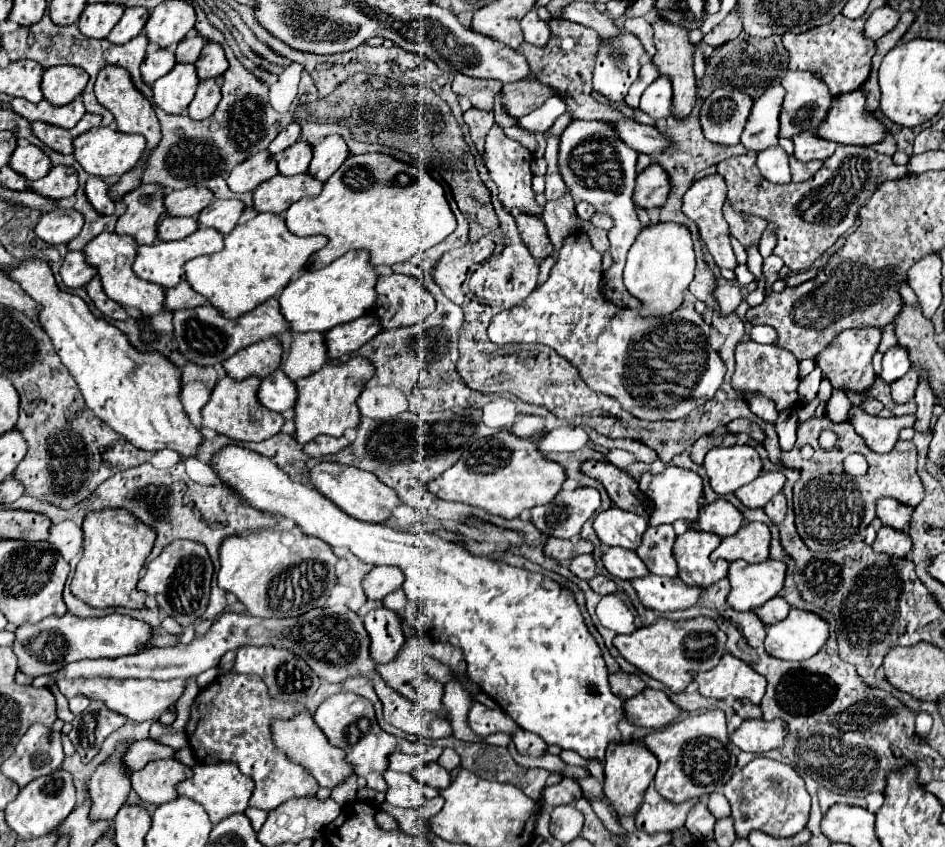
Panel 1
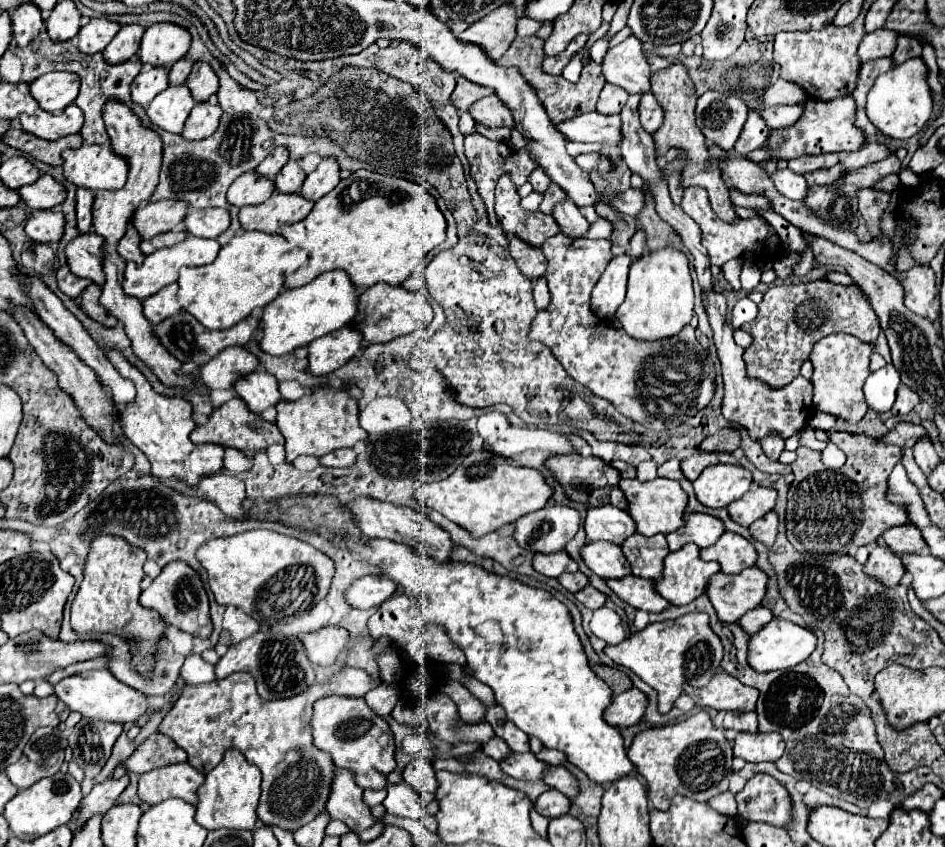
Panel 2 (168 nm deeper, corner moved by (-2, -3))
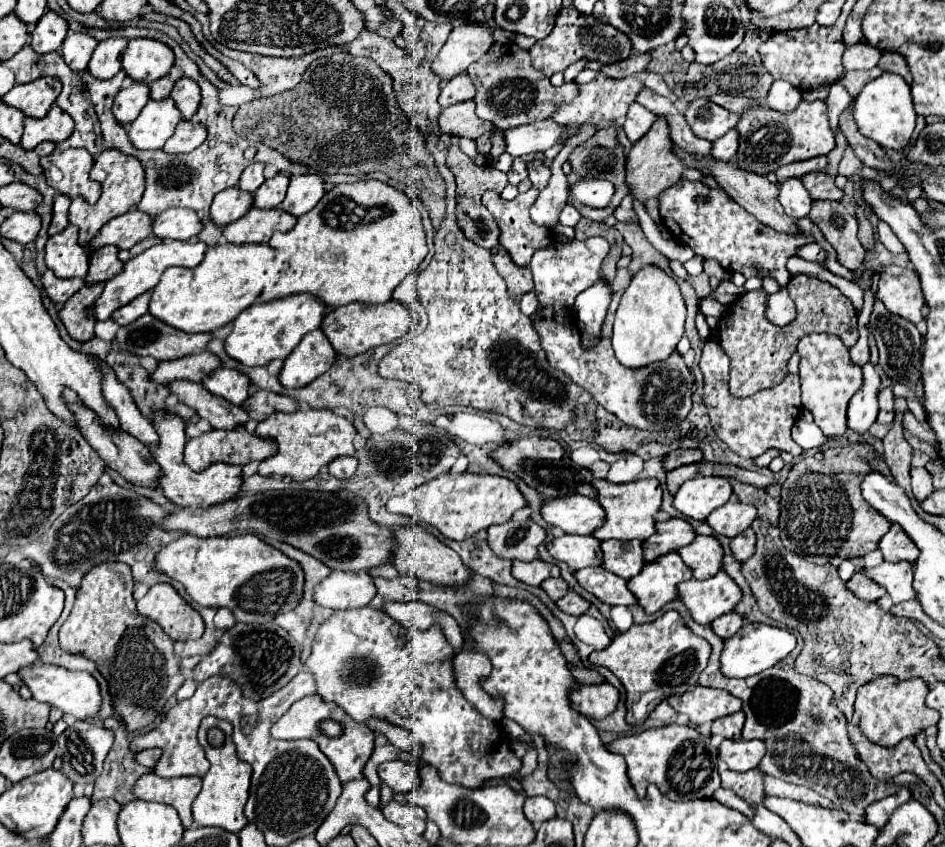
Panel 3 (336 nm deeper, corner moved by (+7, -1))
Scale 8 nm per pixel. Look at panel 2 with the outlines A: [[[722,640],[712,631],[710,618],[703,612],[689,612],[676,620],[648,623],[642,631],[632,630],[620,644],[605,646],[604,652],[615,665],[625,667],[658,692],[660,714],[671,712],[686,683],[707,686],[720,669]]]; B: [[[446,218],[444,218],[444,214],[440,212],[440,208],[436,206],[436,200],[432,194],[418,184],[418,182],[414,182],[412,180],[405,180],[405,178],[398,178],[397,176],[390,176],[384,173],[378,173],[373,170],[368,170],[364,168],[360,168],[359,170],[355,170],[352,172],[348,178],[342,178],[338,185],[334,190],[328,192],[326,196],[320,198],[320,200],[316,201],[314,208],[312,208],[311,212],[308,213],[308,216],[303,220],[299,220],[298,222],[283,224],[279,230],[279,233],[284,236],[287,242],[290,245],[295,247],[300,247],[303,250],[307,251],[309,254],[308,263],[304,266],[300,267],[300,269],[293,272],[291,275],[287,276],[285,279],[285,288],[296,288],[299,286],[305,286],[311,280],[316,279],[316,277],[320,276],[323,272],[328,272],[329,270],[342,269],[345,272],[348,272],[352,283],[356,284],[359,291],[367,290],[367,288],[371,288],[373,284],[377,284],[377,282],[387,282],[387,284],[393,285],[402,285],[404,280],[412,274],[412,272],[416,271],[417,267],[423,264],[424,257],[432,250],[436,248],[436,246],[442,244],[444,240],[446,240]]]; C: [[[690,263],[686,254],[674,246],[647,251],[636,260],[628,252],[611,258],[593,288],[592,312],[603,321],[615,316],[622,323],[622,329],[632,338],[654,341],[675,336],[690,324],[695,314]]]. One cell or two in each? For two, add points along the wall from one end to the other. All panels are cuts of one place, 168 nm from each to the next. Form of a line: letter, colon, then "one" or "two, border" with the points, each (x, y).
A: one
B: one
C: two, border (633, 260), (628, 266), (625, 297), (615, 310), (615, 315)

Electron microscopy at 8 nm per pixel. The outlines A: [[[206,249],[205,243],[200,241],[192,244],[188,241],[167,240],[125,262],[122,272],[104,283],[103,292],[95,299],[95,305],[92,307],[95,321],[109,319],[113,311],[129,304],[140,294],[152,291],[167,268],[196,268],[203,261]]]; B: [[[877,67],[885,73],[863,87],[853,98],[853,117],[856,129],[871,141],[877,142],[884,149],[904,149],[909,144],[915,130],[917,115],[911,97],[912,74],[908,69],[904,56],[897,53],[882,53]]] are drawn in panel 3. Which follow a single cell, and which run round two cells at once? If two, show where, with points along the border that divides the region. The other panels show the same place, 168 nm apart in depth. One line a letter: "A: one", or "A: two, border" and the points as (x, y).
A: one
B: two, border (885, 73), (890, 72), (900, 75), (910, 84)

